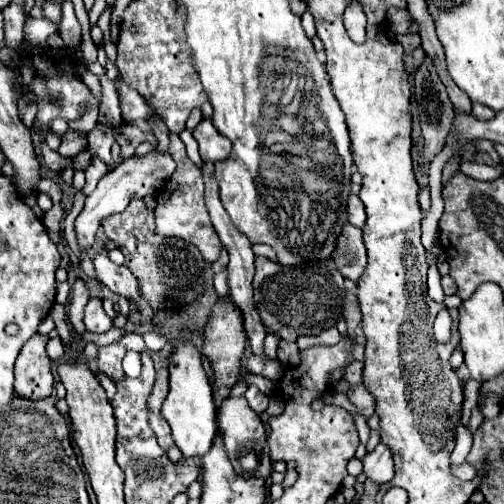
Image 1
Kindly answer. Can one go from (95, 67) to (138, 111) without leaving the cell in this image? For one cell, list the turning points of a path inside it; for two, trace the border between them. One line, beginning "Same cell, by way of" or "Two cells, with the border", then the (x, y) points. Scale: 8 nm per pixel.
Two cells, with the border (114, 81), (116, 90), (118, 92), (118, 98), (120, 100), (120, 108), (122, 111), (123, 122)

